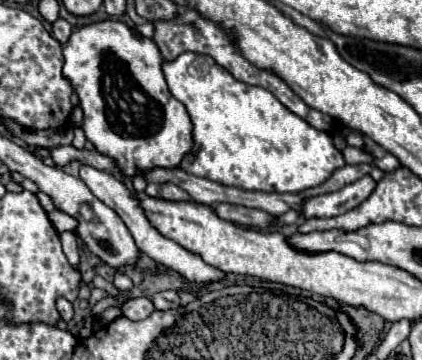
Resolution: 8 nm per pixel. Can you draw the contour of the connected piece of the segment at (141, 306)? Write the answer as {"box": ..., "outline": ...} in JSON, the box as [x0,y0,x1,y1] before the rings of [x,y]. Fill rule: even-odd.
{"box":[122,297,154,321],"outline":[[[136,297],[136,299],[128,299],[124,305],[122,305],[122,315],[132,319],[132,321],[138,321],[138,319],[146,319],[150,313],[154,311],[154,305],[148,297]]]}

